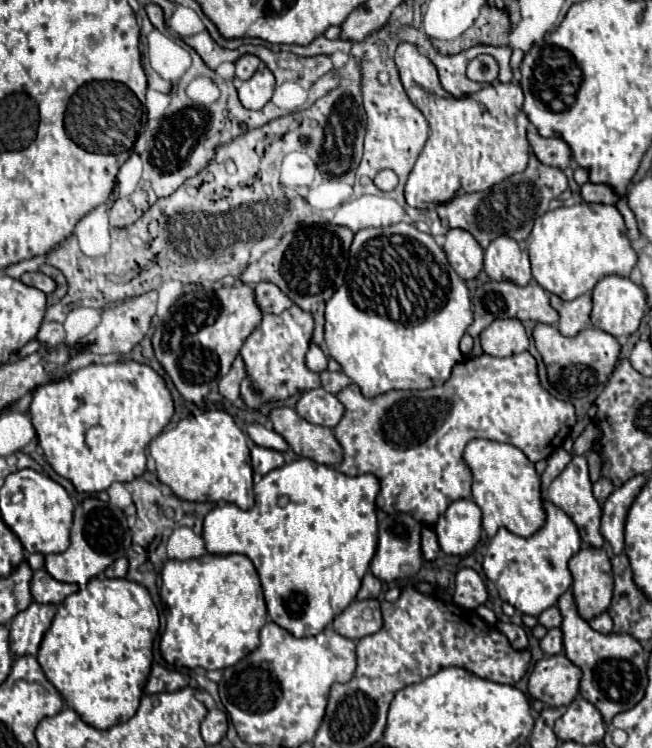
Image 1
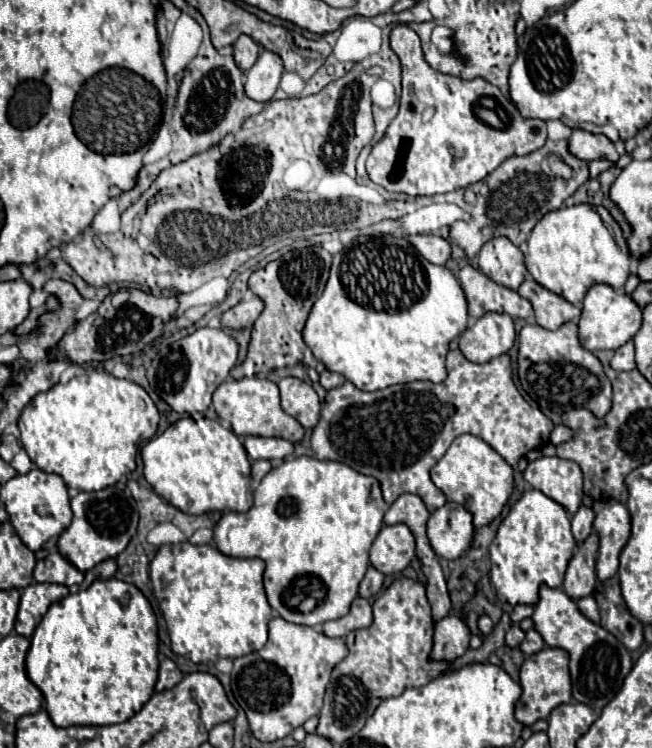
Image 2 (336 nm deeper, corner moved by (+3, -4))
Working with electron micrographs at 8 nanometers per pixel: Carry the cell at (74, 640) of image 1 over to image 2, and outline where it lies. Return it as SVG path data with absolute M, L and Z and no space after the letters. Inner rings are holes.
M99 579L89 589L71 593L51 605L31 637L25 671L43 693L45 709L55 727L115 725L139 713L153 695L159 671L157 643L157 619L145 595L121 579Z

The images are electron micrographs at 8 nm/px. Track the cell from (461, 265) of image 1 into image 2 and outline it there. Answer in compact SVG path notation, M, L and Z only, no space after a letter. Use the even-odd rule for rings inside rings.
M407 235L407 241L431 263L445 265L451 257L451 245L443 237L437 235Z

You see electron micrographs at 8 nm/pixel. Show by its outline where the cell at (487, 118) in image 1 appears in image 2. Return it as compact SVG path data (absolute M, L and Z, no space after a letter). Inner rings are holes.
M407 25L393 29L391 47L403 65L403 93L397 117L367 159L367 173L375 185L411 197L449 193L483 181L507 157L527 155L545 145L545 121L521 117L517 107L483 77L465 81L433 71L423 59L417 33ZM483 97L493 97L495 107L483 107L479 103Z

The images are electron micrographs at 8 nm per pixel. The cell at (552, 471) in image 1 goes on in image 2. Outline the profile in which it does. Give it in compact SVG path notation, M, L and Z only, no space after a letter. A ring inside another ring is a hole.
M537 489L525 491L511 505L509 515L501 521L497 537L489 547L491 583L497 589L497 597L511 605L535 605L541 583L547 583L549 587L559 587L563 583L573 547L575 539L571 535L567 509Z

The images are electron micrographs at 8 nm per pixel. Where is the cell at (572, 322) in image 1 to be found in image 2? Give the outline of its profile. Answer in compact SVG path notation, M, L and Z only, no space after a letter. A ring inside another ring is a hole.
M525 279L517 291L521 297L531 301L537 325L541 325L549 331L555 331L559 325L563 325L567 321L577 321L581 315L579 307L575 307L569 301L565 301L563 297L547 291L533 279Z

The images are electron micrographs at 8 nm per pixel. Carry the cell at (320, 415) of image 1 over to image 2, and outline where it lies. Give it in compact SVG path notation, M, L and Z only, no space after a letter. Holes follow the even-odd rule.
M285 377L279 381L281 407L285 413L295 417L305 429L311 429L319 421L321 403L313 387L297 377Z

